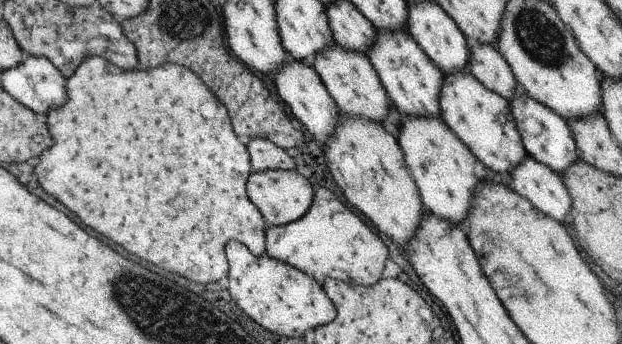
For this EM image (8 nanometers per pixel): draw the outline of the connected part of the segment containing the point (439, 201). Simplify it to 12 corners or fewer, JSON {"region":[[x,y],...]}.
{"region":[[439,118],[396,141],[424,210],[464,228],[476,158]]}

